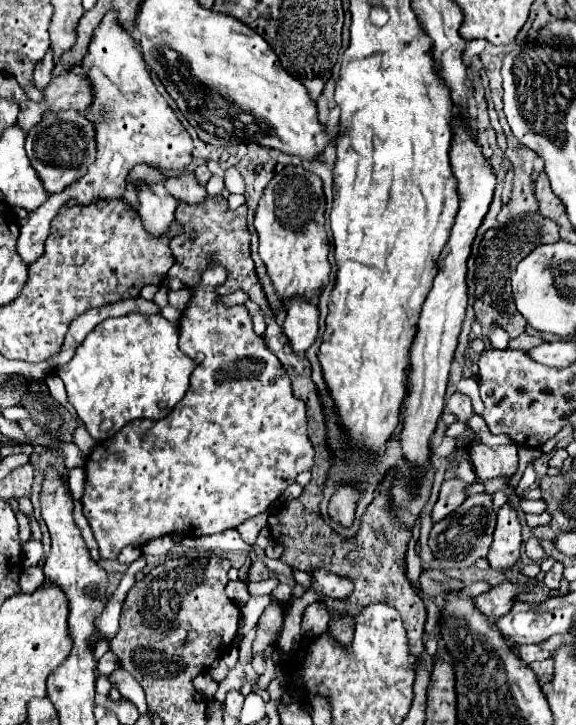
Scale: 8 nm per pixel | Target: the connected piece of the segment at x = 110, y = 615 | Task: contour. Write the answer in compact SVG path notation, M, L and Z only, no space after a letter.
M126 572L124 578L122 578L122 582L120 582L120 586L118 586L118 590L116 590L116 594L110 598L110 602L106 602L104 612L102 612L100 618L96 620L96 626L98 626L98 636L96 636L96 640L98 640L98 638L108 638L108 640L112 640L112 638L116 636L116 632L118 632L118 622L120 622L120 608L122 608L122 602L124 602L124 598L126 598L126 594L128 594L128 590L130 590L132 586L134 586L132 574Z

